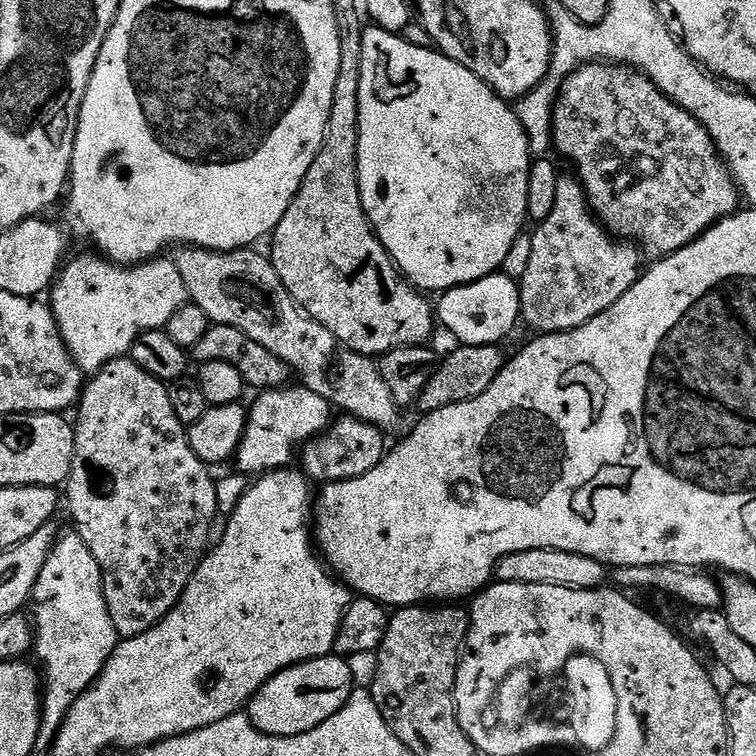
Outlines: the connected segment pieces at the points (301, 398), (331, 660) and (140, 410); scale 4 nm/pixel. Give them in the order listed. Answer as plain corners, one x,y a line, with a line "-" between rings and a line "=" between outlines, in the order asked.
285,386
261,391
260,396
248,408
246,430
234,457
239,471
249,478
259,478
269,472
289,467
297,459
298,449
316,439
334,420
334,409
314,390
303,386
=
339,654
323,656
317,660
296,664
267,680
248,701
246,715
253,726
267,736
306,734
322,726
326,718
338,714
338,710
346,706
353,691
354,685
347,659
=
130,358
112,360
102,370
95,373
85,383
84,391
78,401
80,413
74,416
74,427
76,437
74,438
74,462
66,481
68,496
66,492
66,508
72,511
72,520
76,523
75,535
86,542
86,550
94,554
94,562
98,562
100,573
102,574
102,586
104,587
104,597
106,606
110,614
110,622
114,626
117,637
129,640
146,630
150,630
166,614
170,614
173,606
180,601
186,586
190,582
192,575
200,566
200,561
204,559
209,551
210,543
208,539
212,536
212,523
216,520
216,507
222,504
222,500
216,497
216,484
212,481
209,465
201,462
196,457
194,450
188,441
188,428
182,422
178,422
178,414
170,407
170,394
168,384
165,381
154,378
154,374
146,374
138,362

